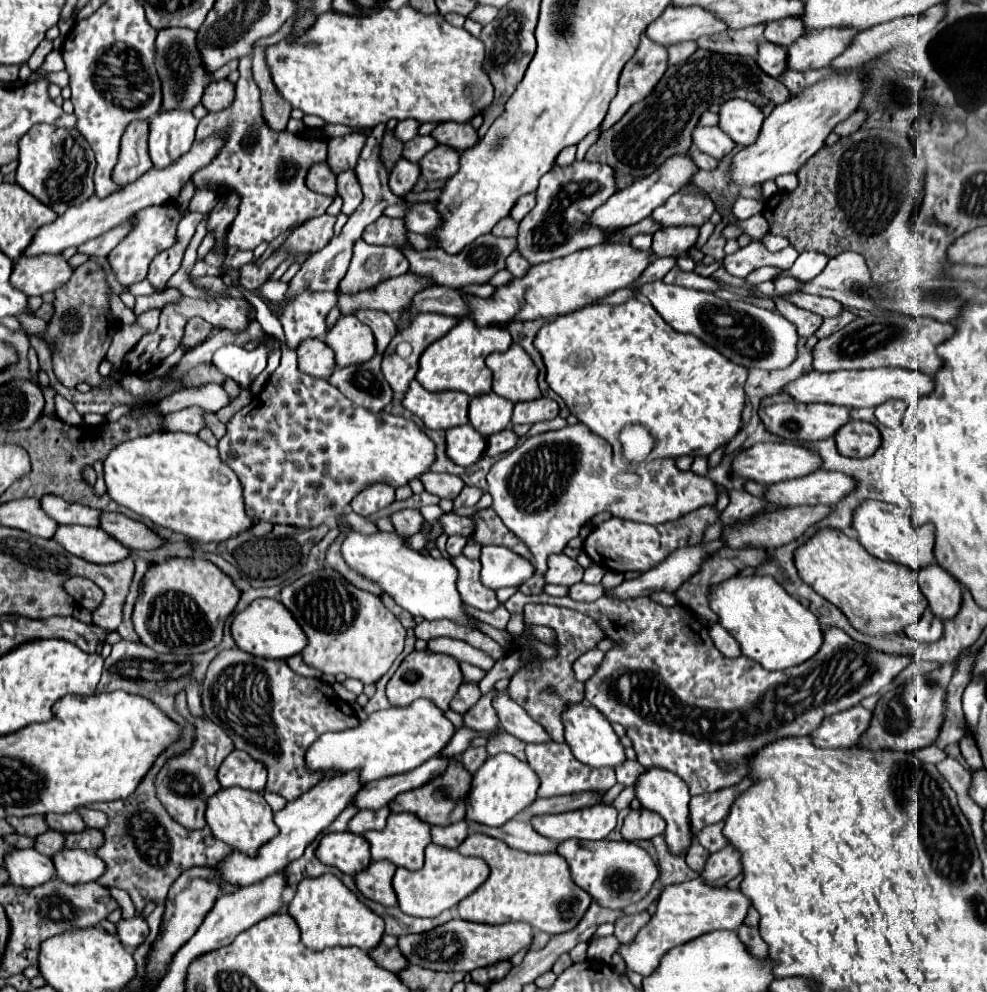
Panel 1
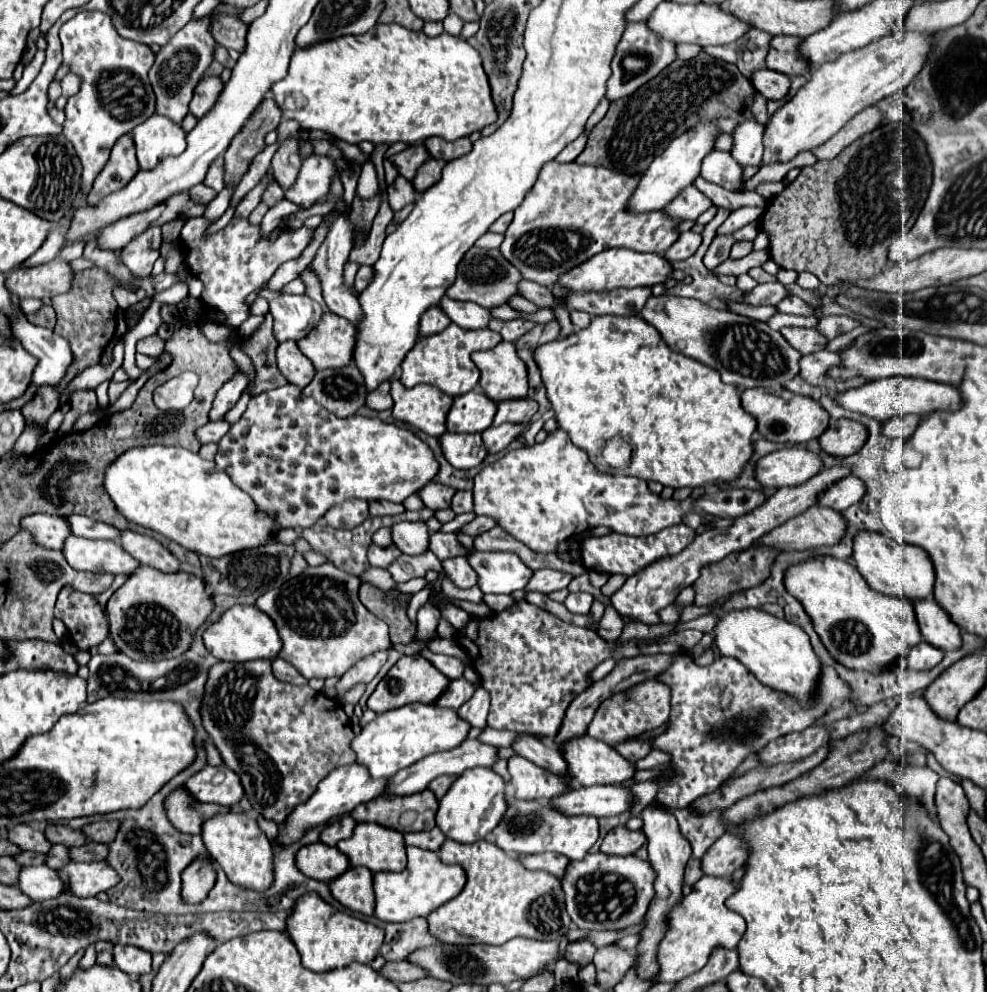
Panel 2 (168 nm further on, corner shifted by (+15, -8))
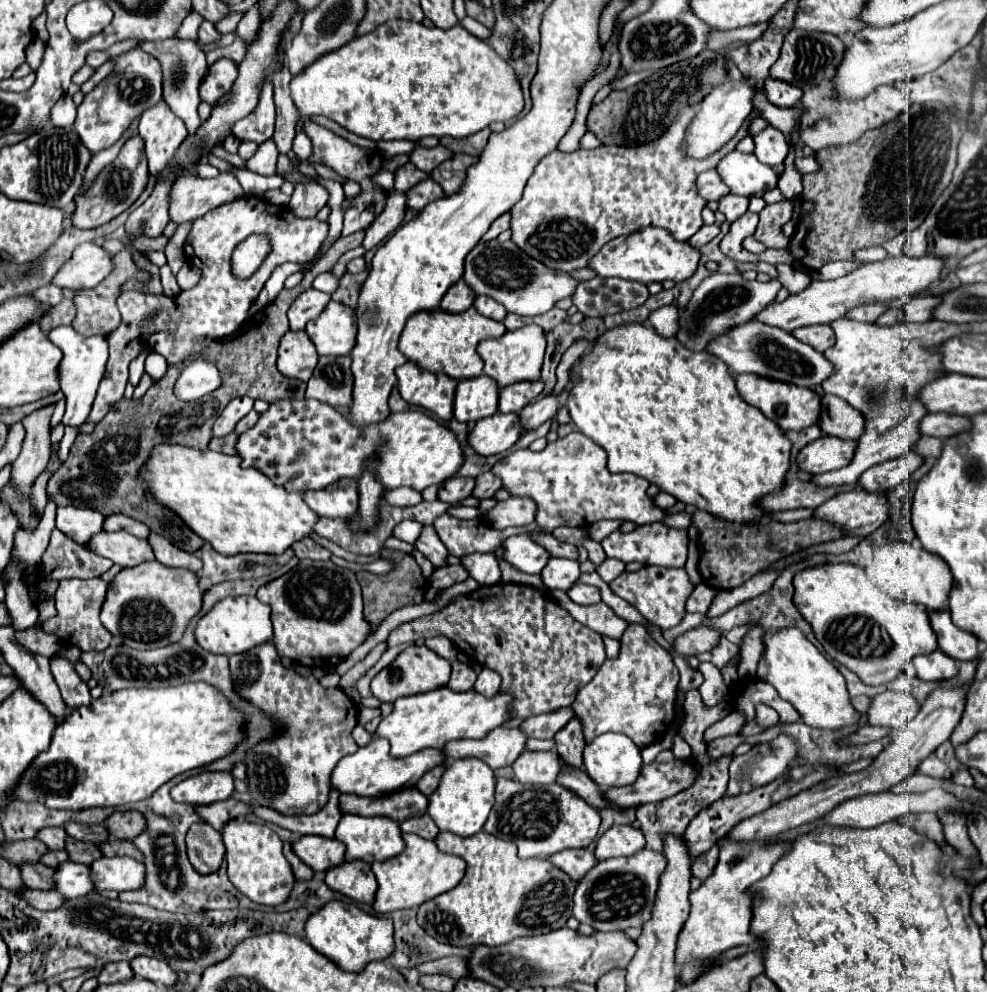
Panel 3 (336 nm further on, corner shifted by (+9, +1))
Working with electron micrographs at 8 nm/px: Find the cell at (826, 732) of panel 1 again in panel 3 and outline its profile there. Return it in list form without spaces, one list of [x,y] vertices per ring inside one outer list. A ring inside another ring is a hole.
[[[779,735],[769,743],[755,745],[749,753],[733,757],[729,773],[729,785],[723,797],[735,797],[763,787],[781,777],[797,753],[797,745],[791,737]]]

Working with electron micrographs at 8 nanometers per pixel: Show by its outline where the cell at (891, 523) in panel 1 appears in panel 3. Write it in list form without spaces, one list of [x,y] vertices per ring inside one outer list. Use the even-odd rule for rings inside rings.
[[[887,543],[875,551],[873,559],[875,569],[875,581],[877,587],[887,593],[893,599],[907,601],[907,603],[919,603],[929,609],[929,613],[947,609],[949,591],[953,585],[953,575],[947,569],[945,561],[935,557],[933,553],[927,553],[921,545],[911,543]]]

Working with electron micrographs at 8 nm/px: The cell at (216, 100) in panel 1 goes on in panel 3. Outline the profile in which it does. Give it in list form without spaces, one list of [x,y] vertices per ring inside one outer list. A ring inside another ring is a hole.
[[[227,57],[217,59],[207,69],[207,73],[201,81],[201,87],[199,87],[201,101],[213,105],[219,97],[223,97],[231,89],[235,79],[237,79],[237,63],[233,59],[227,59]]]

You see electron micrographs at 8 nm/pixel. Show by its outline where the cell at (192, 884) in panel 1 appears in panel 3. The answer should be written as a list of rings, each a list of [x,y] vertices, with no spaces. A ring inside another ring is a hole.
[[[193,823],[187,831],[187,855],[195,871],[207,875],[219,869],[225,857],[225,845],[221,833],[207,823]]]

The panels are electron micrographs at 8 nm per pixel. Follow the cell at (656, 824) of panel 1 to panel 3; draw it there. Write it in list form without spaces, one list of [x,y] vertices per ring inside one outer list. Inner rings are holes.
[[[615,825],[601,835],[595,847],[595,857],[599,861],[611,857],[629,857],[645,847],[645,837],[633,825]]]

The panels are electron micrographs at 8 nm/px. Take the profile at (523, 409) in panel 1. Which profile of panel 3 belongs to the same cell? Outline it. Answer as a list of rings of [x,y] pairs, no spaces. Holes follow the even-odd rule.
[[[519,381],[507,385],[499,391],[499,411],[519,413],[527,403],[531,403],[543,391],[543,381]]]

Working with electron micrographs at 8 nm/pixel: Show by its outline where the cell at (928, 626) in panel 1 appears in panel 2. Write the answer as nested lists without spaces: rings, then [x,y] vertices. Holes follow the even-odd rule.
[[[921,640],[919,644],[915,644],[909,654],[907,654],[907,666],[913,670],[929,670],[933,666],[937,666],[937,662],[941,662],[943,652],[935,646],[931,646],[929,642]]]

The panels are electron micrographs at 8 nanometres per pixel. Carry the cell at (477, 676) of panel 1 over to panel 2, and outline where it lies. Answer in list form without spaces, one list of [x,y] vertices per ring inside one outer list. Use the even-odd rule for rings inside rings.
[[[428,648],[423,649],[419,654],[433,662],[449,680],[463,678],[463,662],[459,658],[443,656],[443,654],[433,654]]]

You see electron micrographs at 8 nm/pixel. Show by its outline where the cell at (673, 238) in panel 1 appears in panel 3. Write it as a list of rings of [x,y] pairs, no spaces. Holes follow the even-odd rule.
[[[713,223],[713,225],[703,225],[703,227],[689,239],[689,243],[699,249],[699,247],[703,247],[705,243],[709,243],[717,233],[719,233],[719,225],[717,225],[717,223]]]

